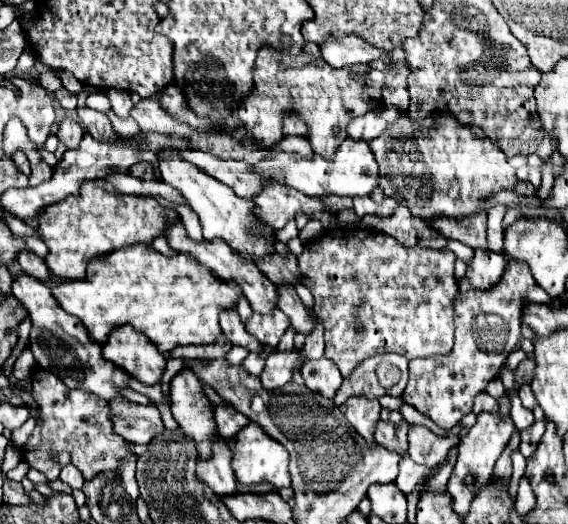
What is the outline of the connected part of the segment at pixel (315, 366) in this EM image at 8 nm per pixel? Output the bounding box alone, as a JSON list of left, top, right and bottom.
[302,357,342,399]

